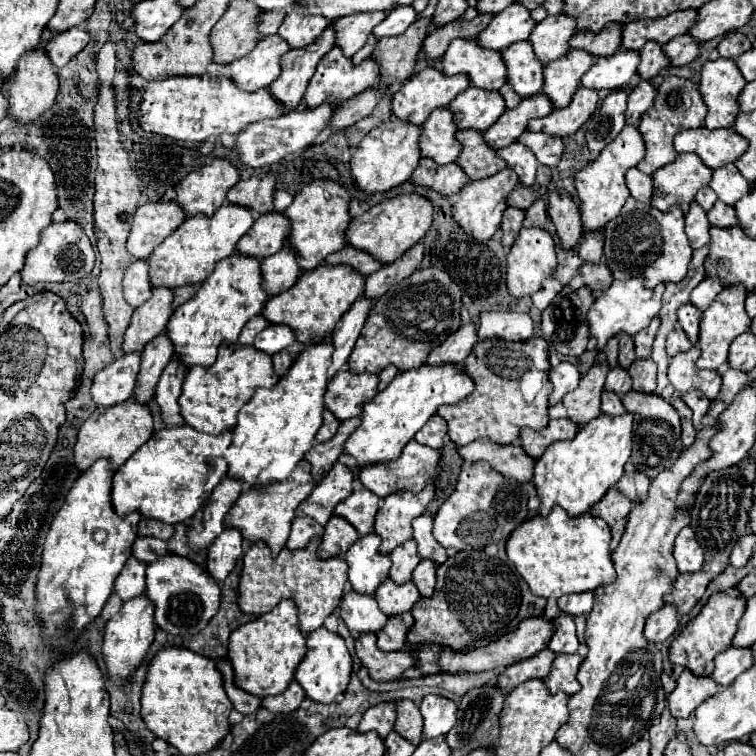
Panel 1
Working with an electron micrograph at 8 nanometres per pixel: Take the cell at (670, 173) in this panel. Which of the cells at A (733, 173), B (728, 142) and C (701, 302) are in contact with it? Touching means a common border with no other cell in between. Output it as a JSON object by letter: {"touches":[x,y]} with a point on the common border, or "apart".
{"A":{"touches":[710,177]},"B":{"touches":[699,157]},"C":"apart"}

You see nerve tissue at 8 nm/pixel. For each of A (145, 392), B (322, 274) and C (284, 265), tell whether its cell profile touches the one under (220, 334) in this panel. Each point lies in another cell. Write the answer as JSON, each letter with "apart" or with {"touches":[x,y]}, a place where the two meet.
{"A":{"touches":[169,340]},"B":{"touches":[264,304]},"C":{"touches":[262,279]}}

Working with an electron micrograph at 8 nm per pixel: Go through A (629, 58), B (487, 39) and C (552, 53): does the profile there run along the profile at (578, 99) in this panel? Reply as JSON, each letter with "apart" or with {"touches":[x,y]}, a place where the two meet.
{"A":{"touches":[588,87]},"B":"apart","C":"apart"}

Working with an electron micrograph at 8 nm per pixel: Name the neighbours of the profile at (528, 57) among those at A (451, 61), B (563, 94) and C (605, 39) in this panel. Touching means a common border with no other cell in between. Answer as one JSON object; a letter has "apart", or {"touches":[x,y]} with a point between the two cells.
{"A":{"touches":[505,66]},"B":{"touches":[543,78]},"C":"apart"}

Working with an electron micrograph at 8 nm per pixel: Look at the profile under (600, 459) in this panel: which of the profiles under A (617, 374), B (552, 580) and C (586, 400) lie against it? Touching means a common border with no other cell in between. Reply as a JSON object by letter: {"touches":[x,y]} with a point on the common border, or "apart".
{"A":{"touches":[612,391]},"B":{"touches":[563,509]},"C":{"touches":[598,413]}}

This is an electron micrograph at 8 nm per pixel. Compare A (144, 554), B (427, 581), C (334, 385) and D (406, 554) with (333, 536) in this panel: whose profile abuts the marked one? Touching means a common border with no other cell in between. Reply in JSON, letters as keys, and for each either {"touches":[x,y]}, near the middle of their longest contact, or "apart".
{"A":"apart","B":"apart","C":"apart","D":"apart"}

